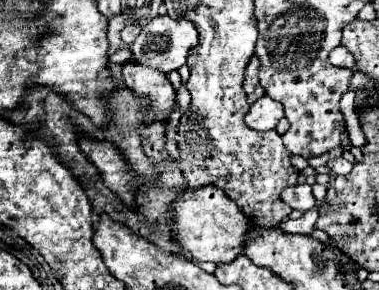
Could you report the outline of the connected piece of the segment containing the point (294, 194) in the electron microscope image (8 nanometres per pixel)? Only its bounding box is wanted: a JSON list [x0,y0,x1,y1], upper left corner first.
[281,185,315,211]

